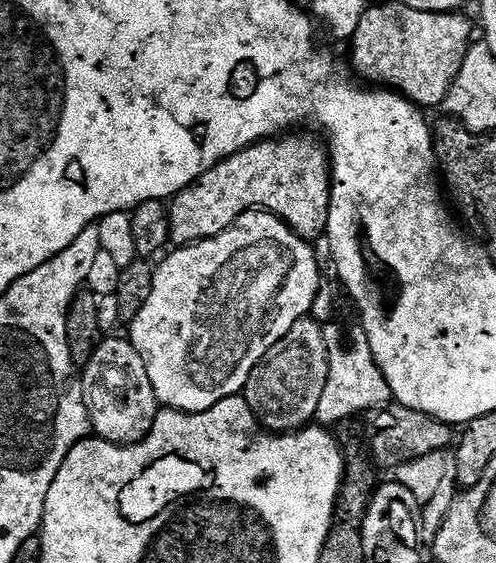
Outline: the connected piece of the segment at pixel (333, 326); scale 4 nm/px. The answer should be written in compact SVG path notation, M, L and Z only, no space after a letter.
M332 321L324 324L329 372L327 386L323 389L323 397L316 410L316 422L321 425L336 425L344 419L360 416L366 411L394 402L391 385L387 385L371 353L371 345L367 341L364 327L340 327L338 323Z

